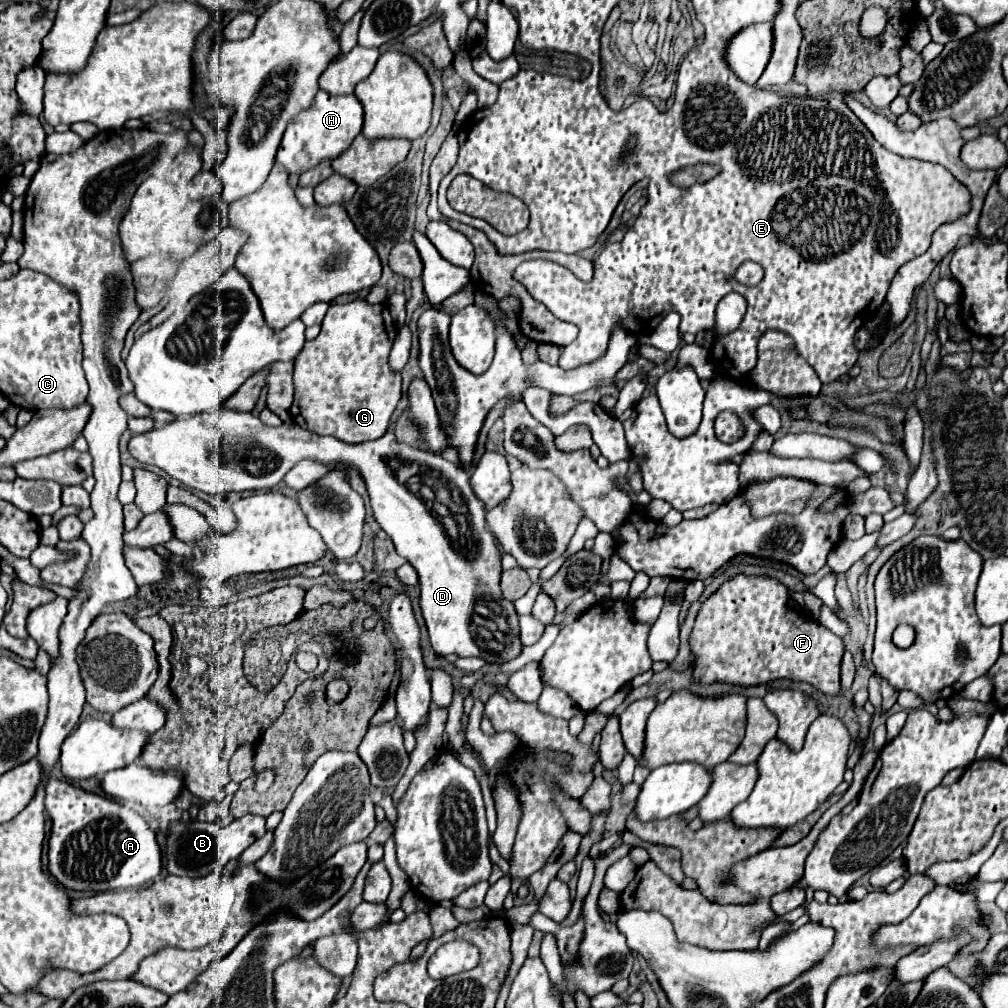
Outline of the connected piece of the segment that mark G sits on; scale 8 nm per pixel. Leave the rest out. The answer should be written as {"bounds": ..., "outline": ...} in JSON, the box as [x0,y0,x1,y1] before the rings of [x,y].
{"bounds":[290,299,402,443],"outline":[[[354,299],[346,305],[330,303],[320,335],[306,341],[304,351],[294,363],[294,403],[290,407],[292,421],[312,433],[332,435],[344,443],[362,443],[384,435],[384,431],[390,427],[392,411],[402,395],[400,373],[394,373],[388,367],[388,353],[392,349],[396,331],[398,329],[386,303],[372,305],[366,299]]]}

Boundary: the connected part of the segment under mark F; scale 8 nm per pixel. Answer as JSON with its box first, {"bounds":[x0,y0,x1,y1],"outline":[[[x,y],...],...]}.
{"bounds":[690,573,844,695],"outline":[[[738,573],[726,579],[708,599],[702,601],[700,611],[690,633],[690,653],[694,659],[692,677],[700,683],[730,683],[730,685],[764,685],[776,679],[804,681],[824,695],[840,693],[840,663],[844,655],[842,637],[834,635],[822,623],[806,615],[802,607],[790,605],[788,587],[768,575]]]}

